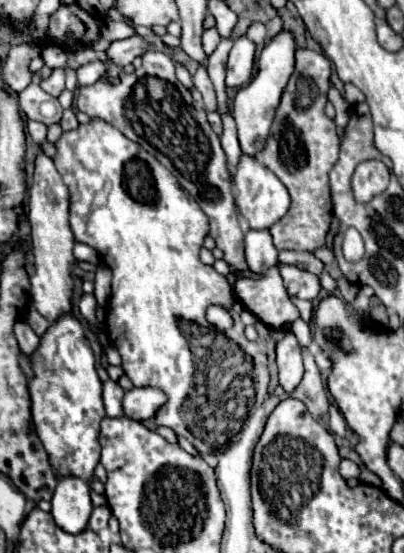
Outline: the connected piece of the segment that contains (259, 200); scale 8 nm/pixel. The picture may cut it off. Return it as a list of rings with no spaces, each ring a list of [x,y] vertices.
[[[242,155],[240,165],[234,173],[234,199],[240,215],[250,223],[252,229],[270,229],[278,219],[282,219],[290,207],[290,195],[288,189],[282,185],[282,181],[268,171],[258,159]]]

